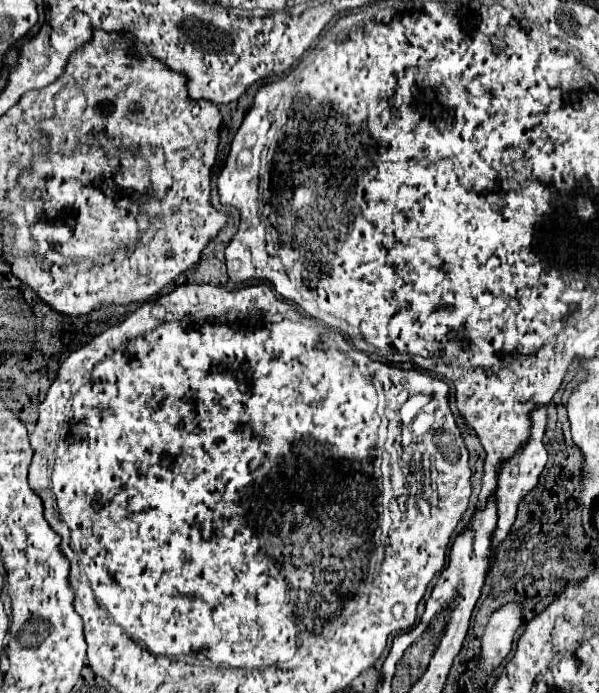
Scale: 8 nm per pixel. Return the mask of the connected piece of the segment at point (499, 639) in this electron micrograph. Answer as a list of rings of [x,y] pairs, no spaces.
[[[506,604],[490,616],[488,626],[480,638],[482,646],[478,674],[490,674],[502,664],[512,648],[512,638],[520,624],[520,604]]]

